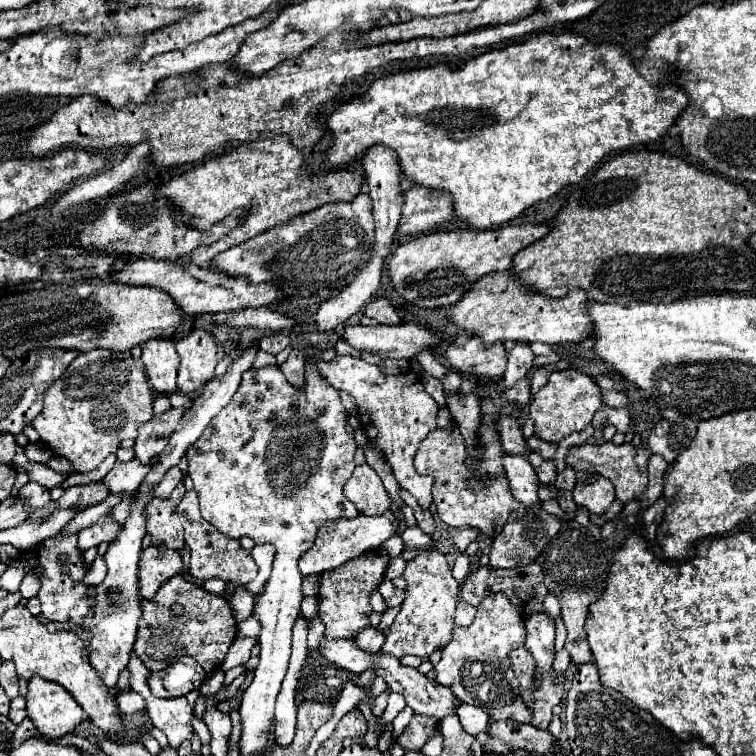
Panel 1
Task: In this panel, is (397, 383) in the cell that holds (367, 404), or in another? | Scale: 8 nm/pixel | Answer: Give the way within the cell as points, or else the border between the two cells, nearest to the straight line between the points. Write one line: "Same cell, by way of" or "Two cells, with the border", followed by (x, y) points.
Same cell, by way of (380, 393)

